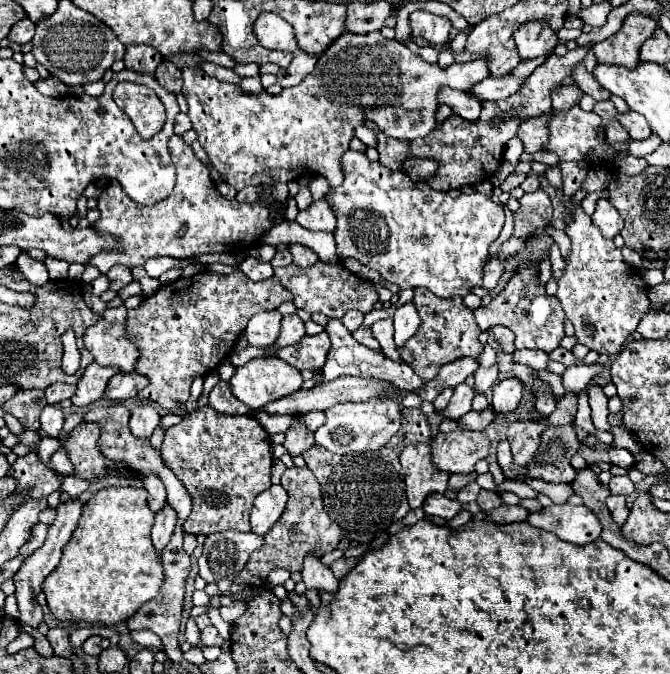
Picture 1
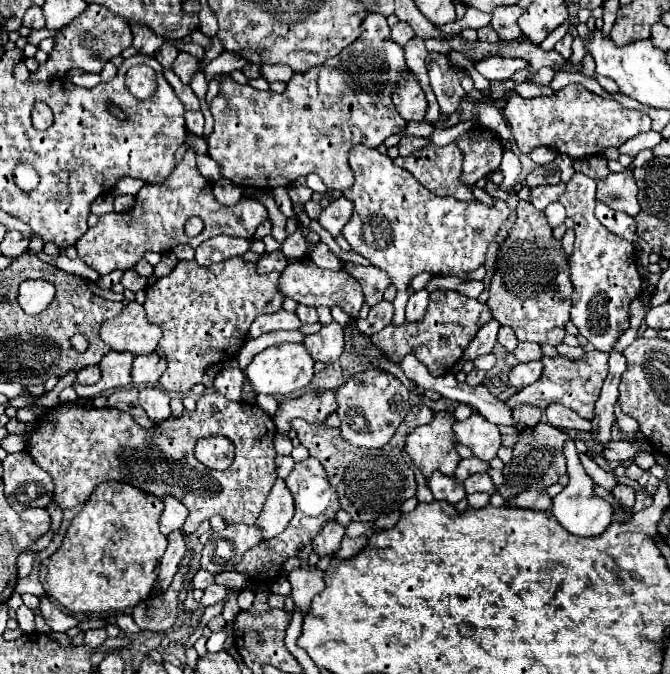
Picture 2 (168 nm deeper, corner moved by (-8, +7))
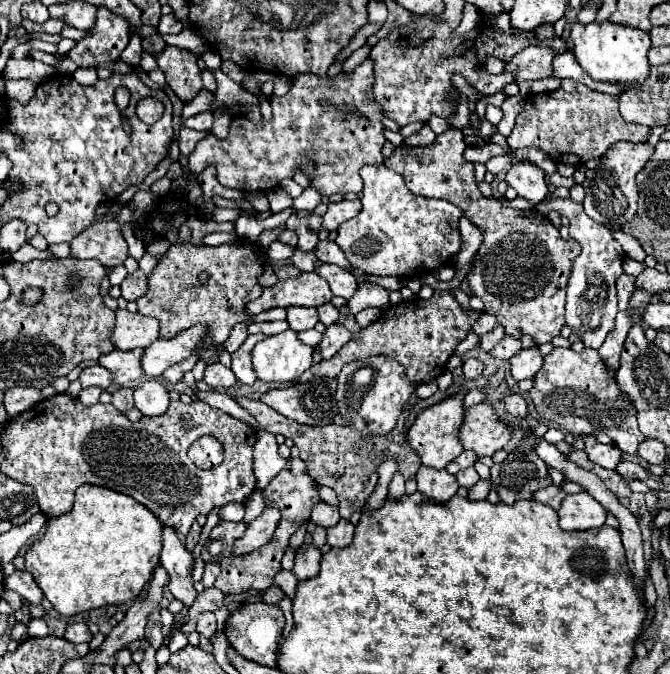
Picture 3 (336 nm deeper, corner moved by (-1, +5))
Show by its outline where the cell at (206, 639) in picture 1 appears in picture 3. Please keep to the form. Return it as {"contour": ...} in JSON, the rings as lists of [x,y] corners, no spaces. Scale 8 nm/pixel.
{"contour":[[[201,613],[199,619],[197,619],[197,633],[211,639],[217,631],[217,623],[215,623],[215,615],[213,613]]]}

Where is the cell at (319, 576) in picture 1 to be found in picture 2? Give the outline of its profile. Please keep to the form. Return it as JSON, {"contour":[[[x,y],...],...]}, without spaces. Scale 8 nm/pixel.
{"contour":[[[330,521],[322,527],[322,531],[314,537],[312,547],[318,557],[334,557],[334,551],[340,547],[340,541],[344,539],[344,527],[338,521]]]}

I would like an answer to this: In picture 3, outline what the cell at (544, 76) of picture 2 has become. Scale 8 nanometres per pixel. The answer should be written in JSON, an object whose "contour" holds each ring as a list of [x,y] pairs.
{"contour":[[[571,51],[559,55],[553,61],[553,69],[555,69],[555,77],[569,77],[575,79],[583,85],[587,85],[593,91],[601,91],[601,93],[609,93],[609,95],[621,95],[625,89],[621,89],[621,85],[605,85],[603,81],[593,81],[583,69],[581,65],[577,65],[577,59],[573,57]]]}

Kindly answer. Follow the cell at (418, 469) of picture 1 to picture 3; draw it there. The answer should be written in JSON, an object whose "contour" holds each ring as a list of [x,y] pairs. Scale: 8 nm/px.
{"contour":[[[459,391],[427,409],[423,409],[417,419],[413,421],[413,425],[409,427],[409,445],[417,451],[417,455],[421,457],[421,463],[433,469],[441,469],[445,467],[449,461],[453,461],[455,457],[459,457],[463,453],[461,441],[459,441],[459,429],[463,425],[463,397],[465,393]]]}

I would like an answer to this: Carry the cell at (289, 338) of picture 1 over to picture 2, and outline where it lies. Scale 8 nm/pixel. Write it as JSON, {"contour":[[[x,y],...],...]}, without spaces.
{"contour":[[[298,305],[296,315],[298,315],[298,319],[300,319],[302,323],[316,323],[316,321],[318,321],[318,315],[316,315],[316,309],[314,309],[314,307]]]}

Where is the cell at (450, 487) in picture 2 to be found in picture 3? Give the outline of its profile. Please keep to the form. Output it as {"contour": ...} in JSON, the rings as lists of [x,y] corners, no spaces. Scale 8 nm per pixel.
{"contour":[[[423,465],[415,477],[417,489],[433,501],[449,501],[459,489],[455,475],[447,473],[445,469],[431,469]]]}

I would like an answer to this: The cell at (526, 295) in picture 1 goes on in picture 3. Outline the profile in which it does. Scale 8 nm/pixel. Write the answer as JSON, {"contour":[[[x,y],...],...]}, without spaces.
{"contour":[[[447,129],[445,133],[437,135],[435,141],[427,147],[397,147],[395,153],[389,159],[385,159],[385,165],[391,171],[399,173],[405,179],[409,191],[413,191],[415,195],[445,199],[457,205],[475,227],[485,231],[473,269],[467,275],[471,295],[479,297],[485,303],[485,311],[497,317],[499,325],[503,325],[507,335],[517,339],[521,339],[521,335],[531,335],[537,345],[549,343],[553,337],[561,333],[561,327],[565,325],[565,289],[567,289],[571,265],[575,257],[581,253],[581,245],[577,245],[577,241],[573,239],[563,239],[559,235],[559,229],[555,229],[549,223],[549,219],[537,211],[511,209],[493,197],[489,199],[483,197],[475,181],[473,163],[461,159],[465,149],[467,145],[463,141],[463,133],[459,129]]]}

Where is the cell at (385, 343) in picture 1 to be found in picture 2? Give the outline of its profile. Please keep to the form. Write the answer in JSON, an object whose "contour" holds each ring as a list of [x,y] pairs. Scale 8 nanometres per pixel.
{"contour":[[[356,145],[350,151],[350,167],[354,171],[354,185],[342,191],[354,203],[354,215],[350,223],[344,227],[342,235],[350,243],[352,251],[366,257],[374,267],[386,271],[397,289],[393,301],[395,308],[392,324],[399,326],[405,321],[405,308],[409,299],[407,292],[412,277],[420,273],[430,275],[454,275],[462,281],[468,281],[468,273],[478,269],[484,259],[488,245],[496,239],[498,229],[506,223],[510,215],[510,207],[506,201],[492,197],[494,203],[486,205],[482,201],[458,201],[454,197],[436,197],[424,185],[420,185],[408,171],[394,165],[394,161],[380,153],[378,149]]]}

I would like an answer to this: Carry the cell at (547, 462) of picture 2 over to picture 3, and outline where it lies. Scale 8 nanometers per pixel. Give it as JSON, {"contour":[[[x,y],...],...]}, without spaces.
{"contour":[[[509,453],[505,461],[491,467],[491,483],[503,503],[513,505],[519,499],[531,499],[531,493],[551,483],[545,461],[537,453]]]}

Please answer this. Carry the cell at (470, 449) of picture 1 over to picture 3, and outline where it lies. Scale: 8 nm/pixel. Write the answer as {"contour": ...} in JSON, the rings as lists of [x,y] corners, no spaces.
{"contour":[[[479,403],[465,411],[465,423],[459,437],[465,449],[473,449],[479,457],[491,457],[509,443],[511,427],[499,419],[491,403]]]}

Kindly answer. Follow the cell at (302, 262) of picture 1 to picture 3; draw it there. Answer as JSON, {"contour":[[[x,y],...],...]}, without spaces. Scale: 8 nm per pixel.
{"contour":[[[321,265],[315,269],[323,279],[327,279],[327,283],[331,285],[331,291],[333,295],[339,295],[343,299],[349,299],[353,297],[355,289],[357,289],[357,279],[347,271],[347,269],[341,269],[337,265]]]}

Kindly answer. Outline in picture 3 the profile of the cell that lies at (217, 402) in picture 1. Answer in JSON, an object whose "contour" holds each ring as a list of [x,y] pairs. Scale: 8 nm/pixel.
{"contour":[[[213,363],[213,365],[205,367],[203,381],[211,387],[217,387],[217,389],[229,389],[235,385],[235,375],[231,369],[223,367],[221,363]]]}

